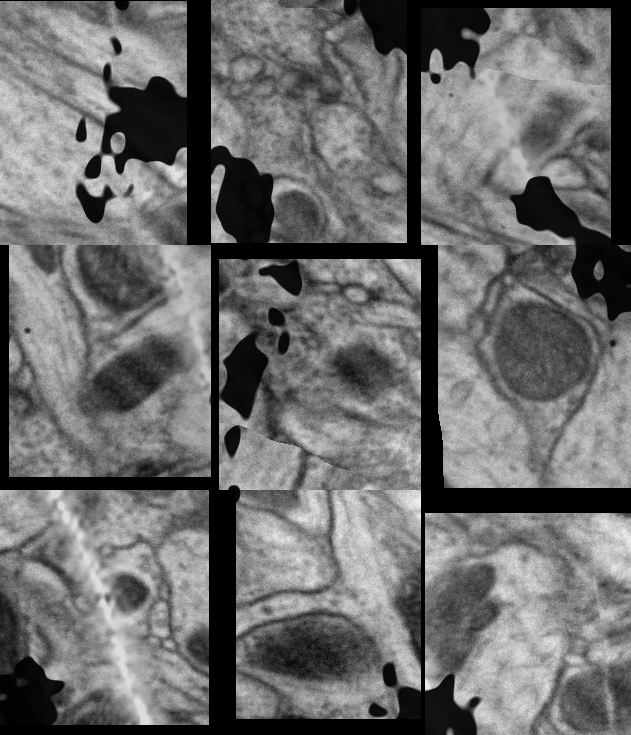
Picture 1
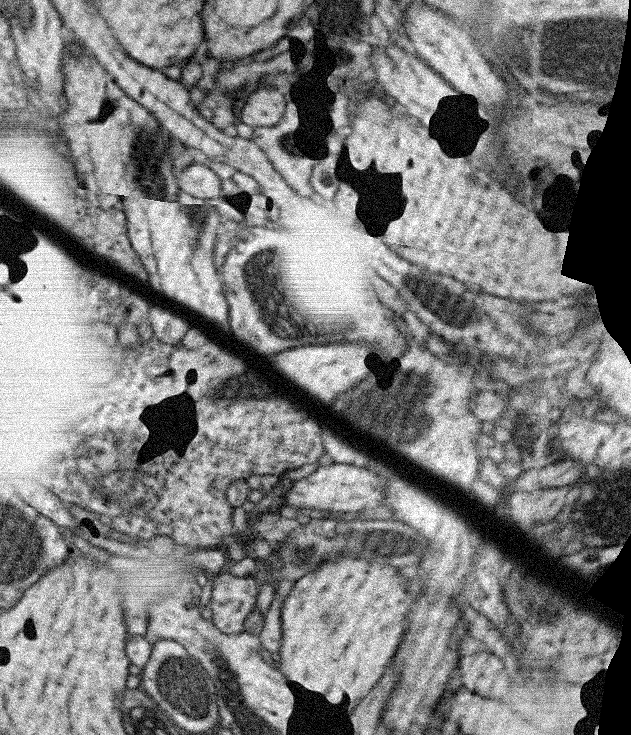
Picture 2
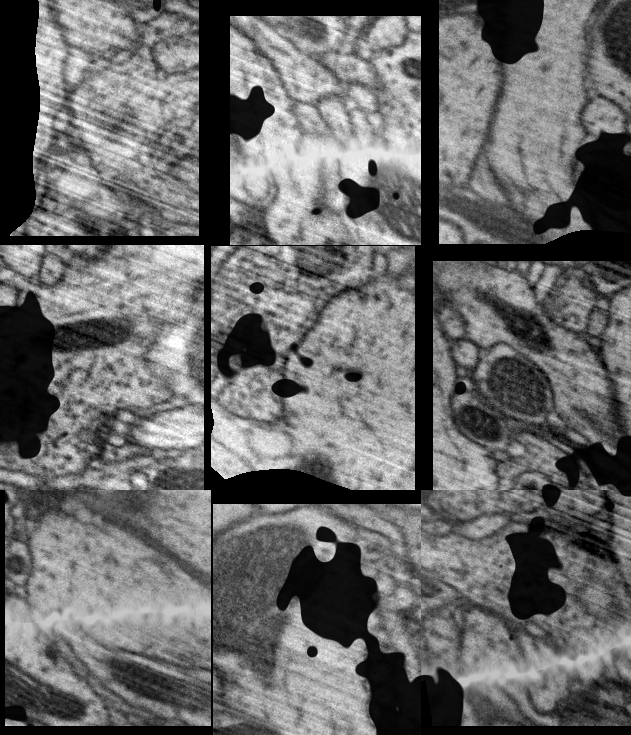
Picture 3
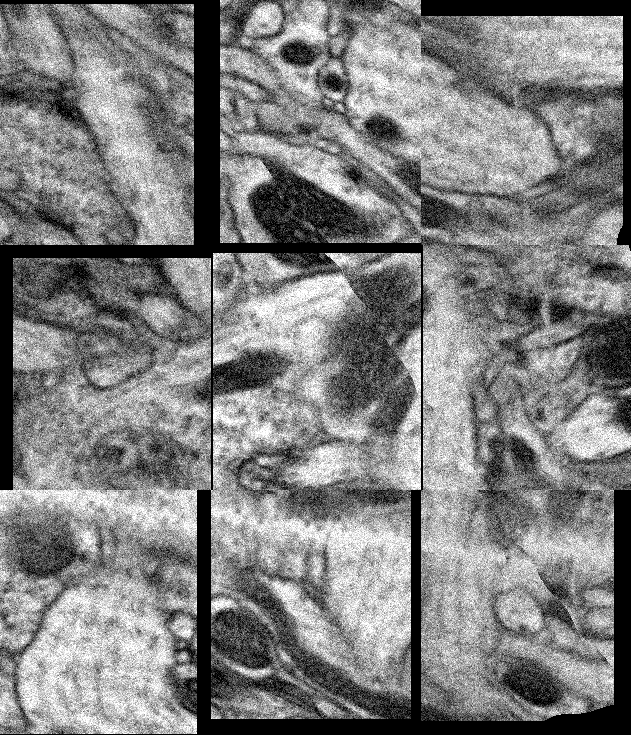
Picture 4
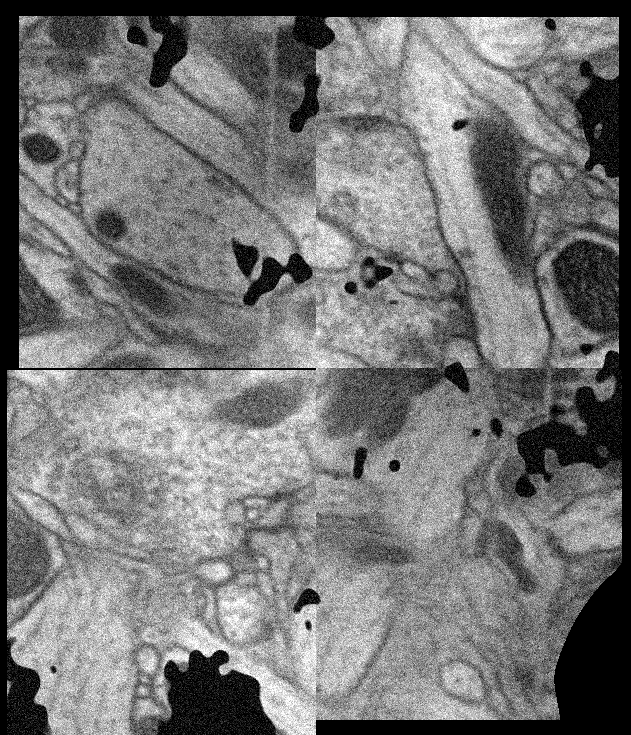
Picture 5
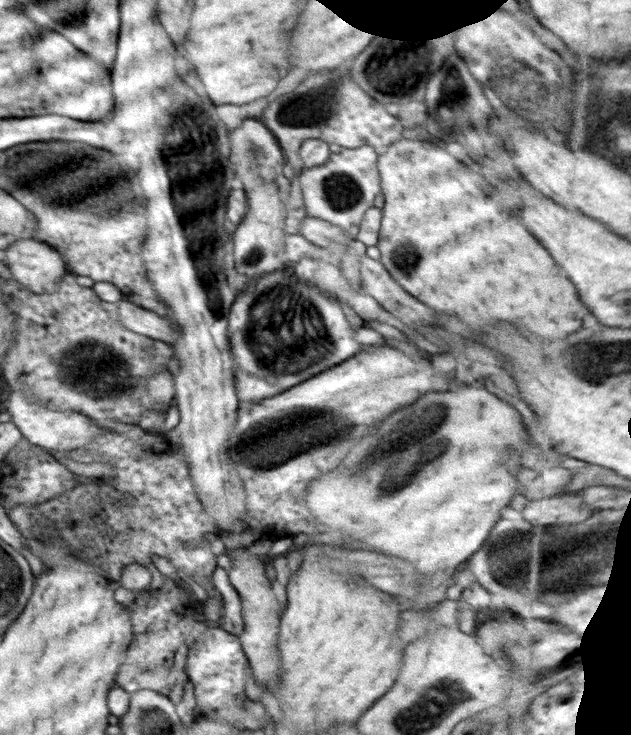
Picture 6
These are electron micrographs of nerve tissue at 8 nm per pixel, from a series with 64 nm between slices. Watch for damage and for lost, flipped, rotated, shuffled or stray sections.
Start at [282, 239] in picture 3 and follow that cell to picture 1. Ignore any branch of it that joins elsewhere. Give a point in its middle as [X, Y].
[401, 598]

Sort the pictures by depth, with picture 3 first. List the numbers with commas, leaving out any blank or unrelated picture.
3, 4, 2, 5, 1, 6

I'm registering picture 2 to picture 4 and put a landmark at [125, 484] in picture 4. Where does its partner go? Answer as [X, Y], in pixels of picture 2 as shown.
[98, 485]

